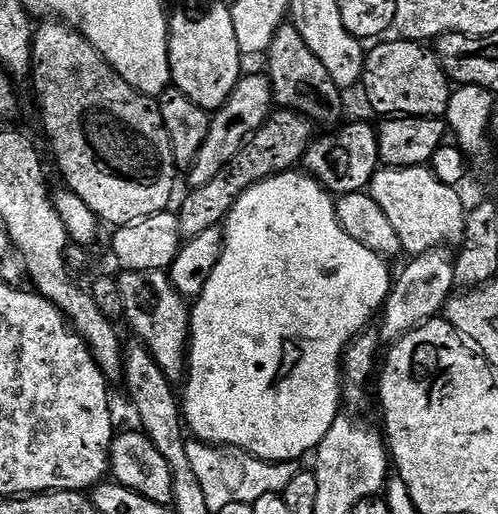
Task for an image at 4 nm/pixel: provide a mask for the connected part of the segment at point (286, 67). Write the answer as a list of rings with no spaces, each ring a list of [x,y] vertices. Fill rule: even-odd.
[[[284,24],[280,27],[273,36],[265,58],[271,61],[265,67],[265,73],[271,79],[271,93],[276,107],[293,111],[316,127],[335,128],[340,125],[339,117],[343,114],[343,98],[339,95],[342,94],[341,88],[335,83],[333,76],[329,76],[325,64],[321,64],[321,60],[313,56],[313,48],[305,44],[301,32],[297,32],[294,24]]]

